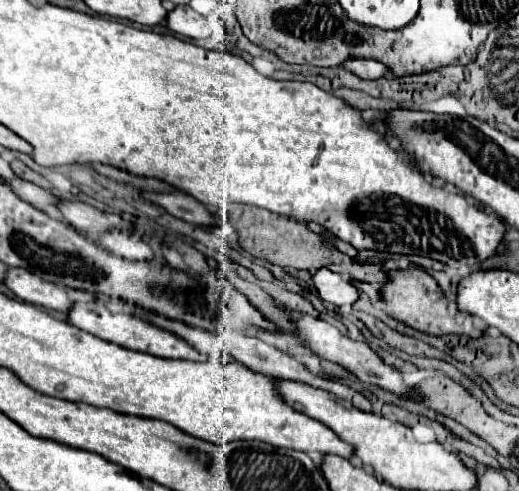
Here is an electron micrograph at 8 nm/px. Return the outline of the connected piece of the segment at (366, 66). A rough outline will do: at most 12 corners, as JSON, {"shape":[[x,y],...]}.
{"shape":[[353,59],[343,67],[361,79],[379,79],[389,73],[375,59]]}

